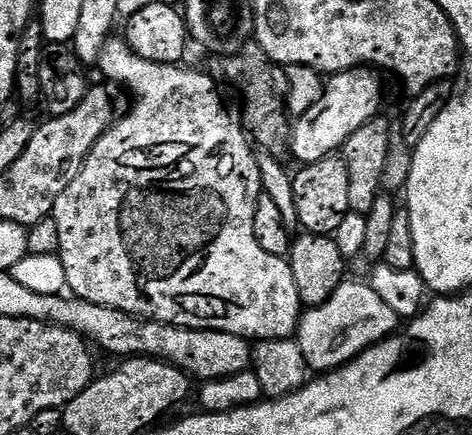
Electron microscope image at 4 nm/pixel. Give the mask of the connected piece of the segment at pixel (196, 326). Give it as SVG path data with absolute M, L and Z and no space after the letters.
M110 40L106 43L104 48L104 54L101 56L98 63L98 70L101 70L106 77L107 81L121 82L122 85L128 86L130 93L136 97L137 106L129 112L125 118L117 117L113 121L112 126L106 133L104 133L98 140L98 144L94 144L94 148L88 153L88 159L84 161L84 166L78 172L78 176L74 176L74 180L66 188L66 192L62 192L62 196L58 196L58 200L54 204L54 208L51 212L51 218L58 224L58 244L60 249L58 256L62 260L62 268L66 268L66 280L68 281L67 289L71 291L73 295L82 300L86 300L90 304L98 304L99 306L109 306L115 310L121 310L127 314L134 314L137 318L151 318L153 322L165 322L171 326L185 326L191 330L217 330L218 332L230 332L234 336L239 338L247 338L249 340L255 340L256 342L277 342L280 338L292 338L295 335L296 327L300 324L300 316L302 313L302 303L298 296L298 287L294 284L294 272L288 267L287 258L279 258L278 256L270 256L270 252L262 252L262 244L258 244L258 240L254 236L254 212L256 211L256 205L261 196L260 189L260 169L256 163L257 155L252 154L254 151L253 143L250 141L247 133L242 129L239 121L235 117L232 118L228 115L226 107L220 103L220 94L216 91L216 85L218 85L217 79L213 77L211 73L203 74L200 70L187 70L187 65L177 64L174 66L163 66L157 62L151 62L150 60L144 60L142 56L138 56L131 47L128 46L127 41Z

